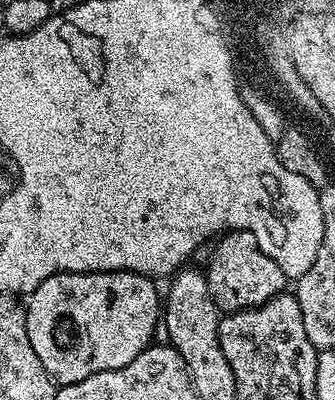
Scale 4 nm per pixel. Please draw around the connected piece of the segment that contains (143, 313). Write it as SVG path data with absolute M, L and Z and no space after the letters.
M62 271L58 275L46 277L46 281L42 281L38 285L38 289L34 289L32 294L27 296L26 306L24 307L24 320L26 321L26 333L30 337L30 345L34 345L34 353L38 353L38 361L42 361L42 369L46 369L46 373L57 384L77 383L78 381L86 381L86 377L94 377L94 373L102 373L110 369L122 369L122 365L130 365L130 361L134 361L134 357L138 357L138 353L145 351L153 342L152 339L158 335L158 328L162 323L162 295L156 292L156 287L151 278L147 275L139 275L133 271Z

